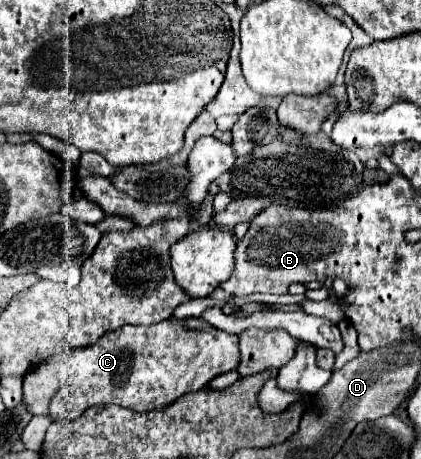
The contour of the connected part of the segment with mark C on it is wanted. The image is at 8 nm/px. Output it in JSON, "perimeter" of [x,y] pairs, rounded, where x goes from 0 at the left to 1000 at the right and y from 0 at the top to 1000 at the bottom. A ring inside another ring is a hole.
{"perimeter":[[[397,695],[382,699],[382,708],[359,712],[292,708],[287,717],[235,734],[221,752],[173,765],[173,773],[154,791],[154,804],[140,813],[145,843],[116,874],[112,908],[121,917],[183,913],[197,904],[202,891],[221,882],[283,882],[311,895],[359,895],[392,887],[420,865],[496,839],[496,830],[506,830],[515,817],[558,804],[568,791],[563,747],[563,730],[501,712],[492,699],[477,695],[439,695],[439,704],[430,695]]]}

